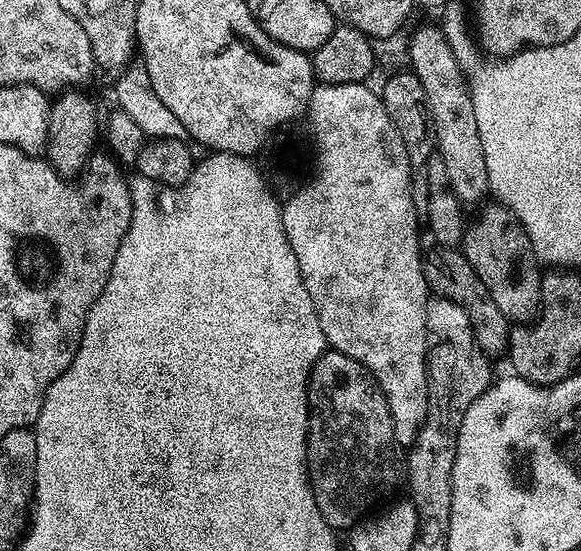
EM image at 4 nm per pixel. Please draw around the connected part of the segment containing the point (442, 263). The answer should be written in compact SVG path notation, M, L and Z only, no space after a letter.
M431 245L431 248L422 252L423 256L423 276L427 282L428 288L432 292L435 291L439 295L444 295L444 300L450 301L458 310L464 311L469 317L471 328L475 334L475 342L483 348L488 356L502 356L507 349L507 336L509 334L509 320L502 315L501 310L497 309L497 305L493 303L493 299L489 295L488 289L482 284L481 278L474 272L472 265L463 255L462 250L453 247L440 247Z

